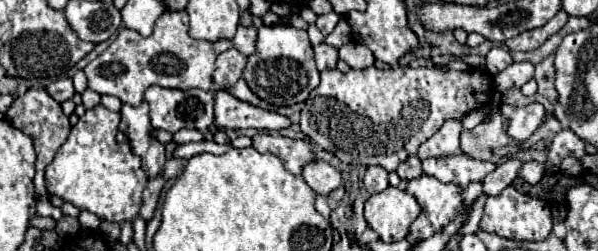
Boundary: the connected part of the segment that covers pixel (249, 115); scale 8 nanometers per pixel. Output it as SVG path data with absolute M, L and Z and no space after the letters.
M219 90L215 94L215 128L221 130L239 130L239 128L255 128L255 130L281 130L291 126L289 118L267 112L263 108L255 108L247 102L237 100L227 90Z

